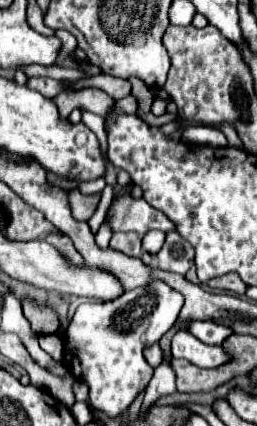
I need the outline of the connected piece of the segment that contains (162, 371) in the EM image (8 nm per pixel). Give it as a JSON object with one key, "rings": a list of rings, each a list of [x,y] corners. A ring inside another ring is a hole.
{"rings":[[[162,360],[162,364],[154,370],[154,376],[146,386],[146,398],[144,398],[142,410],[148,410],[160,396],[168,396],[176,392],[174,380],[176,380],[176,374],[170,366],[170,360]]]}

